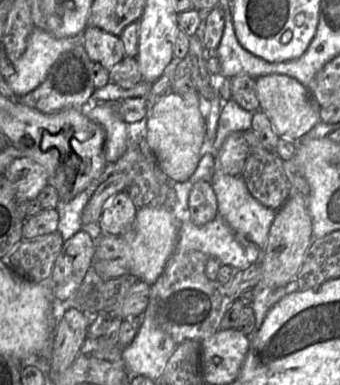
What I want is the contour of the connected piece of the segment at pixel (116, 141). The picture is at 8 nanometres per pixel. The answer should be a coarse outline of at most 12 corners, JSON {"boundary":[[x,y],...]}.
{"boundary":[[89,101],[80,110],[104,128],[105,159],[126,152],[128,124],[118,101]]}

